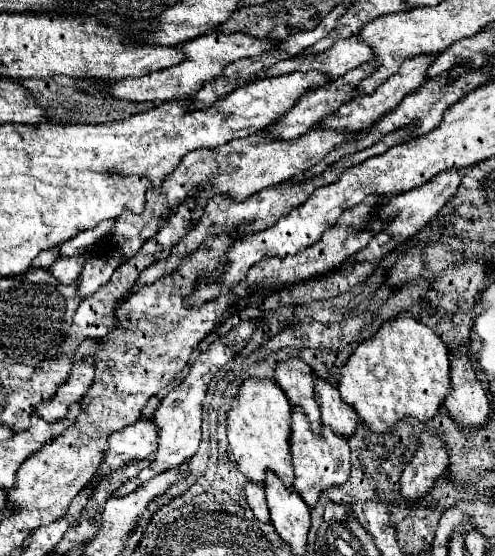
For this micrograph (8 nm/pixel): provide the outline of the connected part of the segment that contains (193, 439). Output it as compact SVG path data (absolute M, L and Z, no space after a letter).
M200 361L196 365L190 367L188 375L184 377L184 381L180 385L176 385L158 405L156 413L152 417L148 417L150 421L156 423L156 429L158 429L158 449L154 451L154 461L140 471L140 475L136 475L134 479L126 481L118 491L114 491L114 497L124 497L128 493L132 493L134 489L138 489L142 485L142 481L148 481L152 477L156 477L158 473L164 473L168 469L172 469L174 465L180 465L182 461L188 461L196 451L198 451L198 443L200 443L200 423L202 423L202 403L204 403L204 393L206 393L206 387L212 379L212 367L206 361Z

